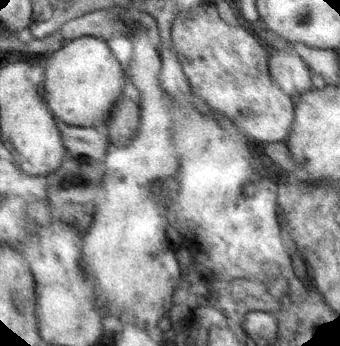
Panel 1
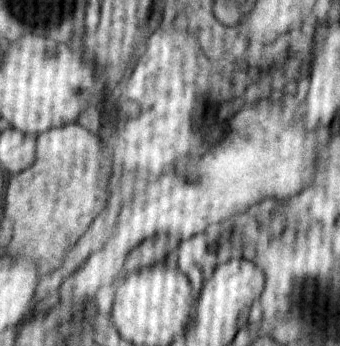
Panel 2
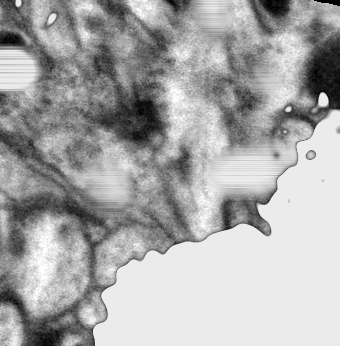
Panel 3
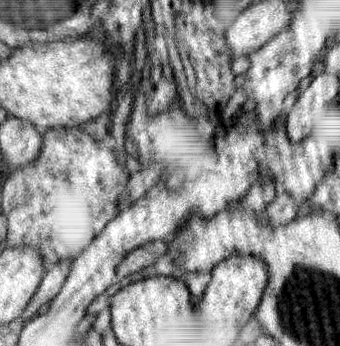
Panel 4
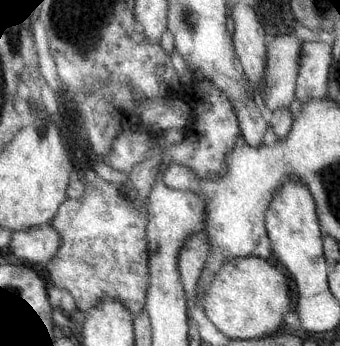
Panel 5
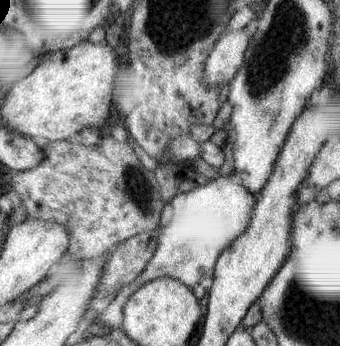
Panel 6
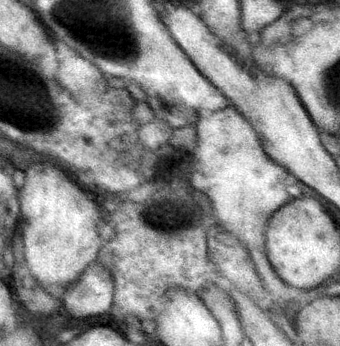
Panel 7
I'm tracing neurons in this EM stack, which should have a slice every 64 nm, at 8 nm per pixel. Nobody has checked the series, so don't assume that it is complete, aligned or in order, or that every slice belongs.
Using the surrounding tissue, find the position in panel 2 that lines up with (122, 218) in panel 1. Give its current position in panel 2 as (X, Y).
(242, 181)

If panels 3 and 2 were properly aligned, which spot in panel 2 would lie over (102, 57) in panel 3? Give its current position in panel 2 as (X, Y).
(258, 72)

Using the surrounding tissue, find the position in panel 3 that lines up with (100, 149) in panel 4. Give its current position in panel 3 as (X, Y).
(113, 234)

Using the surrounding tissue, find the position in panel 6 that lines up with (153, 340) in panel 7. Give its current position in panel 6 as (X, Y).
(10, 219)

